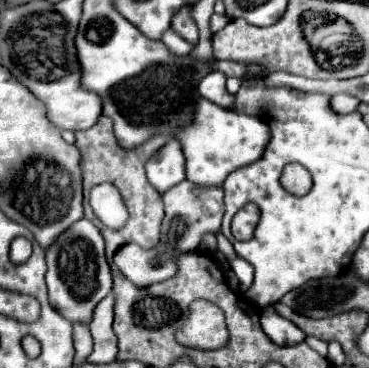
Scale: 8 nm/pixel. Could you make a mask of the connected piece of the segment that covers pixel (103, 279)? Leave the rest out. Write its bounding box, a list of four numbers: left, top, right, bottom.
[47,219,111,325]

